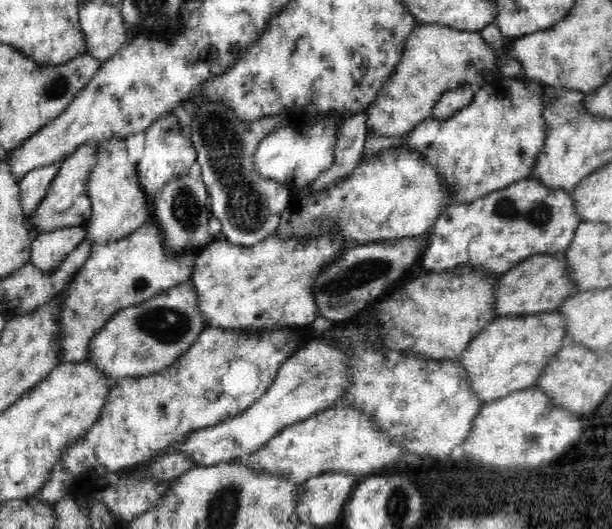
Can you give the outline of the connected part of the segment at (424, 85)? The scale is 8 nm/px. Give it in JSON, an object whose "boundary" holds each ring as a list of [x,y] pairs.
{"boundary":[[[437,24],[417,25],[404,42],[405,52],[403,52],[395,72],[388,78],[377,98],[366,110],[368,132],[401,140],[406,136],[406,133],[410,133],[420,122],[432,116],[435,103],[446,90],[455,90],[465,85],[487,88],[491,83],[499,82],[505,76],[502,76],[500,70],[498,70],[498,64],[505,57],[513,57],[510,53],[516,40],[517,37],[503,36],[504,52],[499,53],[491,47],[491,44],[488,43],[480,31],[462,31]]]}

